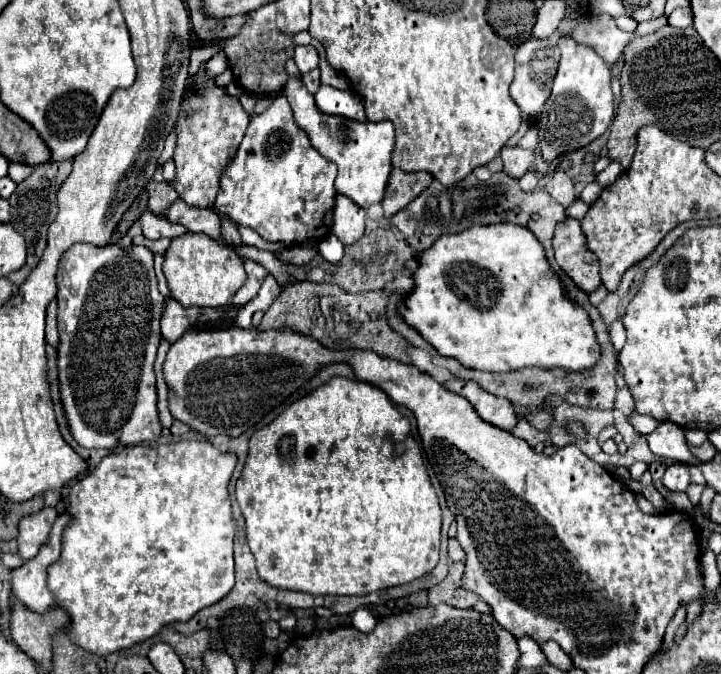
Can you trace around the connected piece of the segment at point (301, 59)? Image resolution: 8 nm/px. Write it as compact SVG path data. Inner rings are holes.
M295 46L293 58L295 58L295 64L301 74L307 74L319 66L319 54L317 54L315 46Z

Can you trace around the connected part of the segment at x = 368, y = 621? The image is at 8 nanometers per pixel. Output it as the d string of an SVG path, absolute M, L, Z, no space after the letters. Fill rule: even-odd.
M359 608L359 610L353 614L351 622L353 622L353 626L355 626L357 630L361 630L361 632L371 632L371 630L375 628L375 624L377 624L377 620L371 616L371 612L369 612L367 608Z

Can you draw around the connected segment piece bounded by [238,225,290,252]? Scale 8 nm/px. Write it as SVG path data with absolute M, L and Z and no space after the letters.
M239 226L238 227L239 233L241 235L243 243L251 246L255 246L261 250L267 250L270 252L275 252L278 250L285 250L289 249L290 247L286 247L282 243L271 243L263 240L255 231L251 230L250 228Z

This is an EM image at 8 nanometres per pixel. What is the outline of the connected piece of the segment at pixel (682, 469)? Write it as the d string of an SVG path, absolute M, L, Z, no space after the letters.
M677 462L677 464L669 464L667 466L667 472L663 476L663 484L669 488L669 490L675 490L675 492L685 492L691 484L691 472L689 472L691 464L685 464L685 462Z

